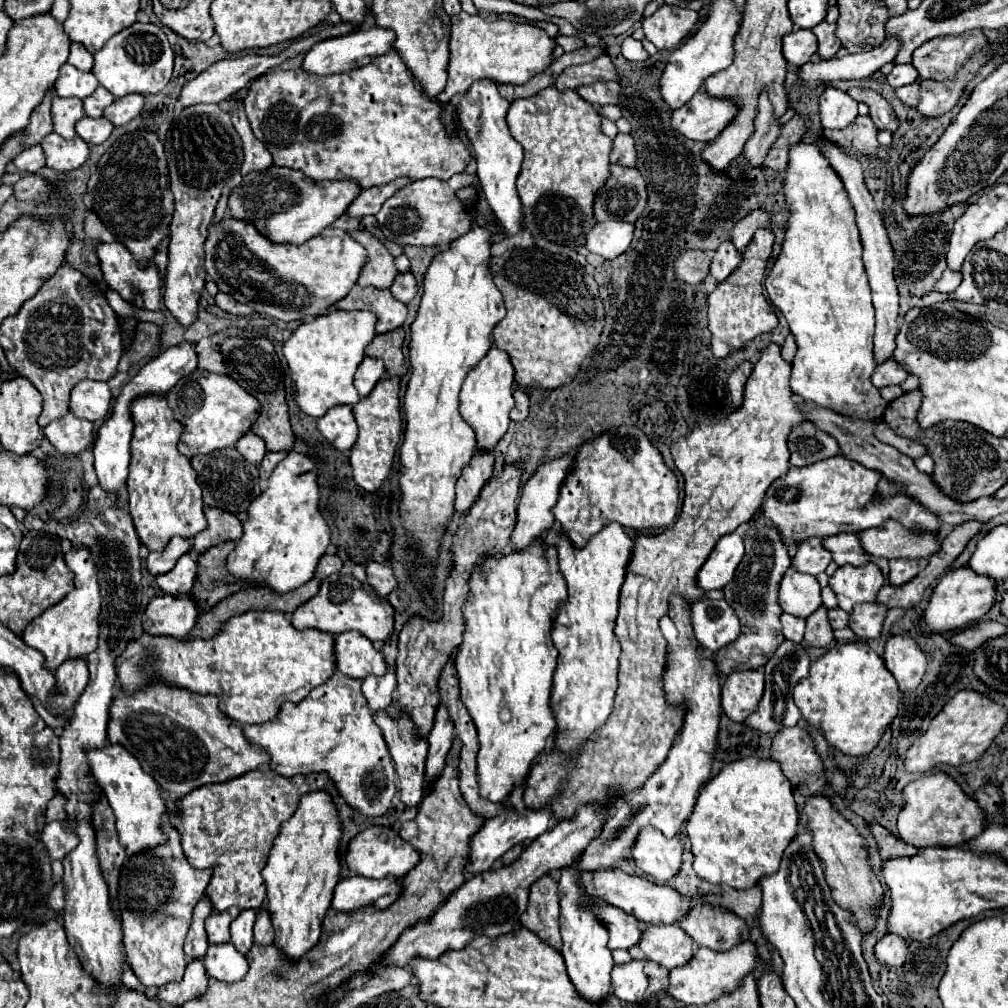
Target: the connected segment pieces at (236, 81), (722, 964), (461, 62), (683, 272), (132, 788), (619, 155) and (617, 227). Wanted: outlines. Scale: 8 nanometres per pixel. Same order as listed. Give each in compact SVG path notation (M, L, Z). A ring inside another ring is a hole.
M338 23L338 25L334 25L334 27L328 27L326 31L322 31L322 33L318 33L318 35L312 35L312 37L308 37L308 39L302 39L302 41L296 41L286 53L282 53L280 57L262 57L262 55L244 55L244 57L232 57L232 59L222 59L222 61L218 61L218 63L214 63L214 65L210 65L204 73L200 73L196 79L192 79L192 81L188 81L184 87L182 87L182 91L180 91L180 97L178 97L178 101L184 105L184 107L190 107L190 105L198 105L198 103L220 103L220 101L224 101L224 99L228 99L228 97L232 97L232 95L236 95L238 91L242 91L252 79L256 79L256 77L260 77L260 75L264 75L266 71L270 71L270 69L274 69L276 65L280 65L282 61L286 61L288 57L296 57L298 53L306 53L316 41L320 41L320 39L326 39L326 37L336 37L336 35L344 35L344 33L350 33L350 29L348 29L348 25L344 25L344 23Z
M744 941L744 943L736 945L736 949L722 951L722 953L712 951L708 947L700 947L688 965L670 971L668 995L672 995L682 1005L698 1005L698 1007L710 1005L710 1001L716 1001L716 999L736 991L738 987L742 987L746 975L754 973L758 963L760 963L760 957L758 957L756 945L752 941Z
M460 11L452 17L448 65L450 77L444 93L440 93L440 101L450 101L454 95L466 93L472 83L484 79L492 79L498 85L524 85L552 65L554 47L556 39L548 37L542 27L530 23L512 23L506 19L490 23L478 15Z
M704 251L682 253L676 259L676 277L686 283L702 287L704 279L710 273L710 263L712 263L712 257Z
M106 743L102 749L88 749L86 751L92 775L96 777L98 785L106 793L110 807L116 815L116 829L120 841L126 845L128 853L138 853L140 849L148 849L152 845L160 845L168 837L160 831L160 819L166 811L166 803L158 793L158 785L152 775L144 773L140 763L132 753L128 753L120 743Z
M618 133L614 139L614 149L612 149L612 163L620 163L624 167L636 167L638 155L636 155L636 145L632 135L622 135Z
M602 221L596 223L592 233L588 233L586 247L604 259L614 259L622 255L634 237L634 225L628 221Z

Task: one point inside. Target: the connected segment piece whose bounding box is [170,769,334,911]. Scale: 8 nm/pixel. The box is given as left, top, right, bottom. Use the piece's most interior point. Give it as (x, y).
(230, 826)

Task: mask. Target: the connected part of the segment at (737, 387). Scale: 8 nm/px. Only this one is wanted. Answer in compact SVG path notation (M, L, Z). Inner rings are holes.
M742 363L730 377L728 377L728 389L730 389L730 395L732 395L732 403L734 407L740 407L740 403L744 401L744 387L746 387L746 381L752 373L752 365L750 363Z

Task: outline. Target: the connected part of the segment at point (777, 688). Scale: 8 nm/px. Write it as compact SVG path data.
M782 641L778 645L778 649L774 651L774 655L768 659L768 663L764 665L764 695L756 707L756 711L746 719L746 725L760 729L764 733L776 733L784 727L794 727L800 721L800 711L796 709L794 701L792 701L792 689L794 685L808 675L810 669L810 657L808 657L808 649L810 645L806 641L794 643L794 641Z

